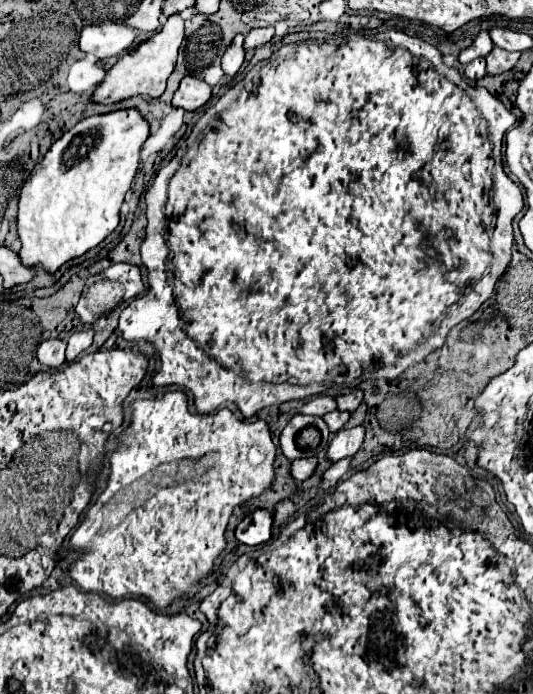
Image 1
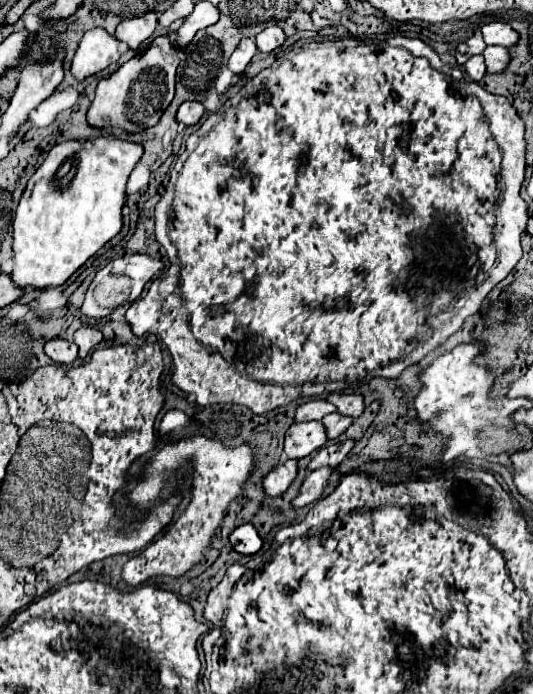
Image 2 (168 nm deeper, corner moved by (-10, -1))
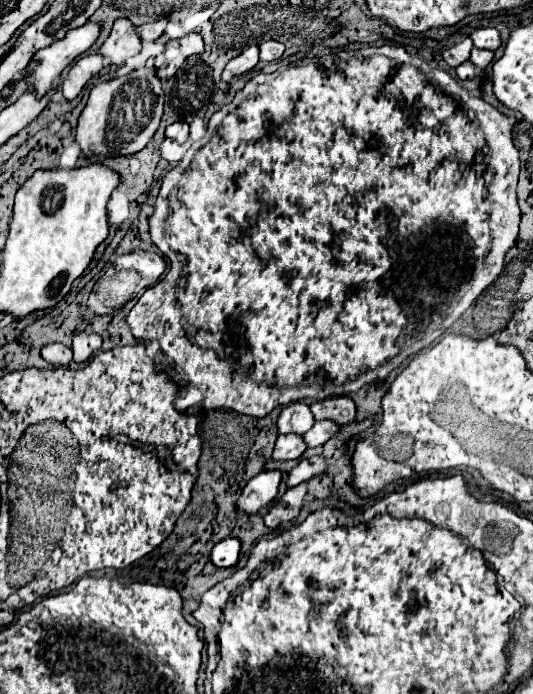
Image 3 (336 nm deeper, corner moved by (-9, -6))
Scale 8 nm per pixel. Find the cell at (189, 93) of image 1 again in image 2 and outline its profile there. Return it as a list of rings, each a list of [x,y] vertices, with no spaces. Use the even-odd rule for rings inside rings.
[[[186,101],[186,103],[180,105],[180,109],[176,113],[176,121],[184,123],[184,125],[196,125],[202,115],[204,115],[204,105],[202,103]]]

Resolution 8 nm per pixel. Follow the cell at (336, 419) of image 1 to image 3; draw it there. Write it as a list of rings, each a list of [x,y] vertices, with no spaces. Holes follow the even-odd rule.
[[[321,420],[315,422],[315,426],[303,434],[303,440],[313,448],[313,446],[321,446],[327,440],[331,440],[333,436],[337,436],[341,430],[339,424],[333,424],[333,420]]]

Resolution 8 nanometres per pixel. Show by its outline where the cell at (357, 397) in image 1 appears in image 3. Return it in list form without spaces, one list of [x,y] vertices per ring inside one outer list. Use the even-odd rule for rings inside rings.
[[[335,396],[311,404],[315,420],[333,420],[339,426],[345,426],[357,418],[357,406],[349,396]]]

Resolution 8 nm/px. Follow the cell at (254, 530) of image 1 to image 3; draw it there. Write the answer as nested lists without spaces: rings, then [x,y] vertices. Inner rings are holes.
[[[229,536],[219,544],[215,544],[211,552],[211,562],[219,568],[229,568],[239,562],[239,556],[241,556],[241,540]]]

